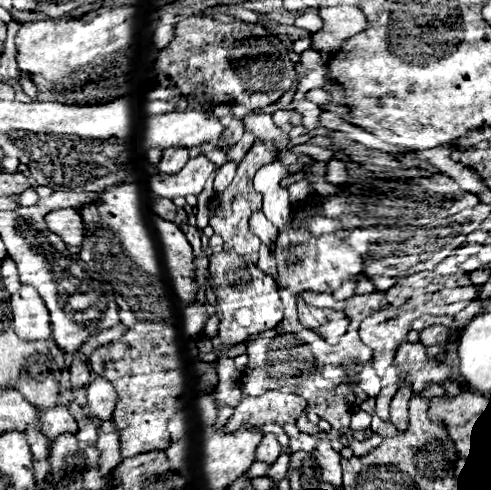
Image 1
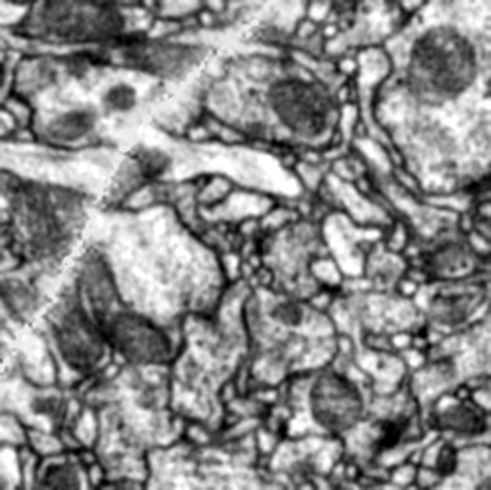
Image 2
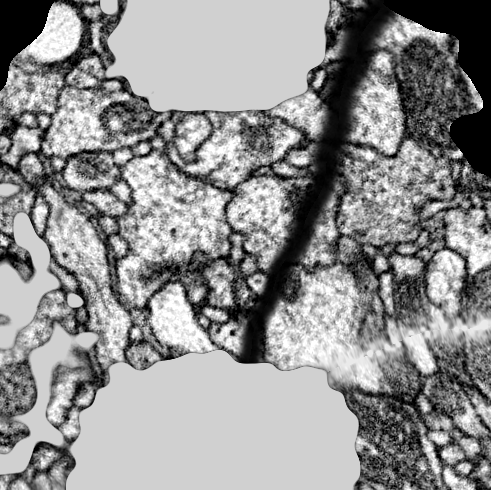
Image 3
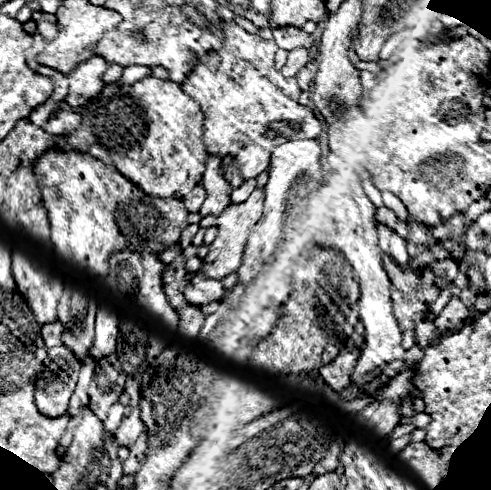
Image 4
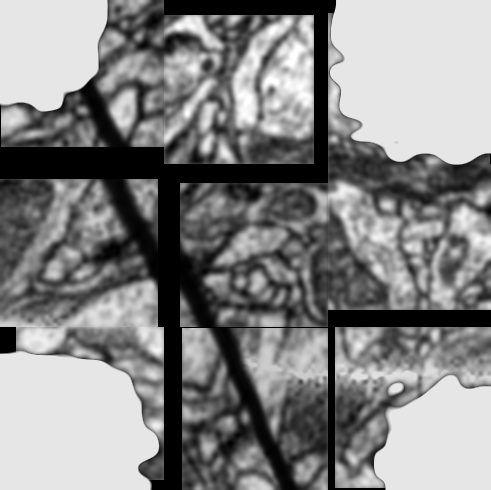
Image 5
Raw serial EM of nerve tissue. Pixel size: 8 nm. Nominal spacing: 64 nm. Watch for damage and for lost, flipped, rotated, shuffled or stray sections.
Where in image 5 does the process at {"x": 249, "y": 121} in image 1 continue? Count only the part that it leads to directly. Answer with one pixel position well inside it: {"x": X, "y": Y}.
{"x": 344, "y": 240}

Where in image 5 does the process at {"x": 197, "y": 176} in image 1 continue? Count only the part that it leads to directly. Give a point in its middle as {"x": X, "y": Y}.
{"x": 249, "y": 242}

